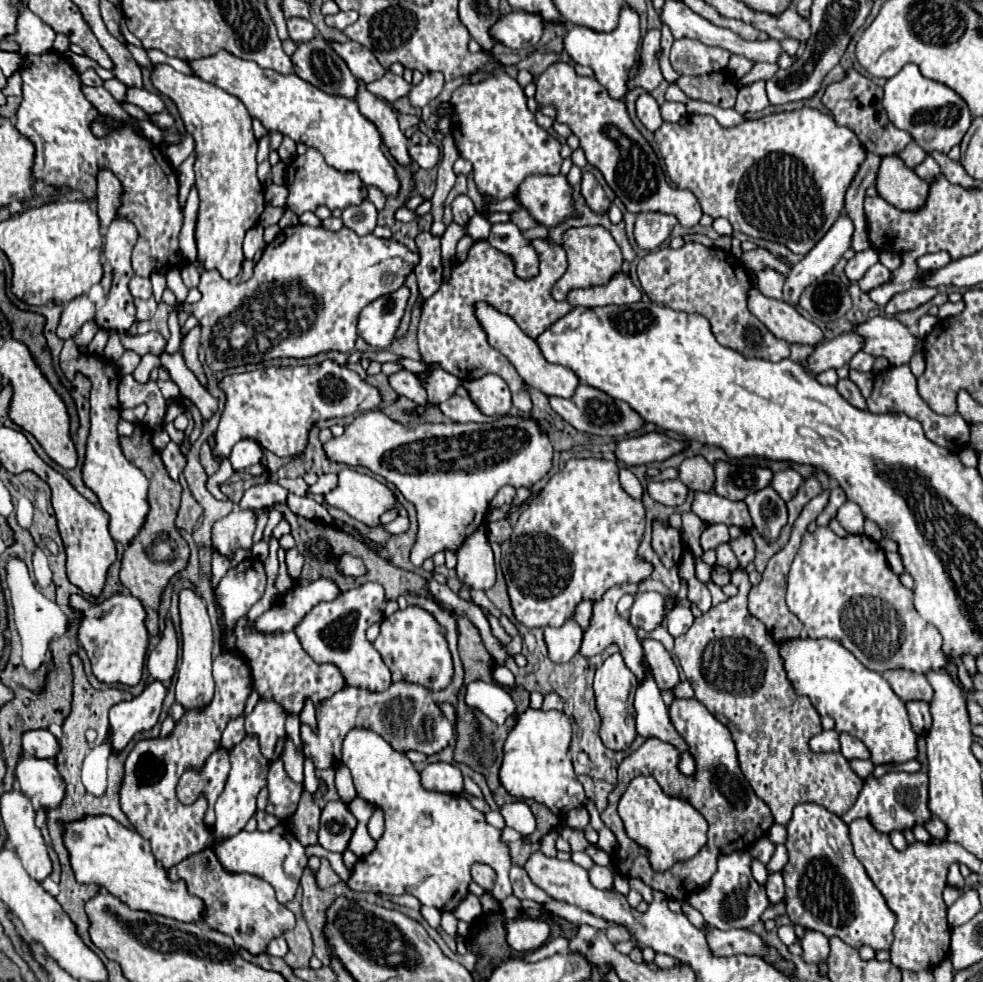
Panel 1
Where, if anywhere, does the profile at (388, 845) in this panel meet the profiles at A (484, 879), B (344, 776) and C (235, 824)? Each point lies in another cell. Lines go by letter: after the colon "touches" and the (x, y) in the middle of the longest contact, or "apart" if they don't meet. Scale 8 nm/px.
A: touches (489, 867)
B: touches (351, 777)
C: apart

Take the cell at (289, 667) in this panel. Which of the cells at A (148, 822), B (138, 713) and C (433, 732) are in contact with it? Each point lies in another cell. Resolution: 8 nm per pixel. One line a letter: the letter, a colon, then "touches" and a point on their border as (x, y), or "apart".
A: touches (248, 664)
B: apart
C: touches (332, 695)

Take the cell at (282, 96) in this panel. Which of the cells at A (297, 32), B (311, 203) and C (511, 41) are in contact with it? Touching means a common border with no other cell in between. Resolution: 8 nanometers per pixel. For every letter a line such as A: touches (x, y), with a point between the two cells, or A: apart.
A: apart
B: touches (334, 167)
C: apart

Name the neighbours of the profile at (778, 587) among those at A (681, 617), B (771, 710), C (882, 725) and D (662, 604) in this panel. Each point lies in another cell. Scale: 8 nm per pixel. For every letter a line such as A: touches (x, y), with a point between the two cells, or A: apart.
A: apart
B: touches (760, 620)
C: touches (790, 637)
D: apart

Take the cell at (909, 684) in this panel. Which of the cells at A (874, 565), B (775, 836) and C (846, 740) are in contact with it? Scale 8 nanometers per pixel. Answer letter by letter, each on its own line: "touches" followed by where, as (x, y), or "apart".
A: touches (905, 669)
B: apart
C: apart

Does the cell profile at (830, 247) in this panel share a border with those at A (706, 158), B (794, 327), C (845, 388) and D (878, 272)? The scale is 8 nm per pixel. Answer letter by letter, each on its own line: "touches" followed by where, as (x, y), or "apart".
A: touches (823, 236)
B: touches (789, 303)
C: apart
D: apart

